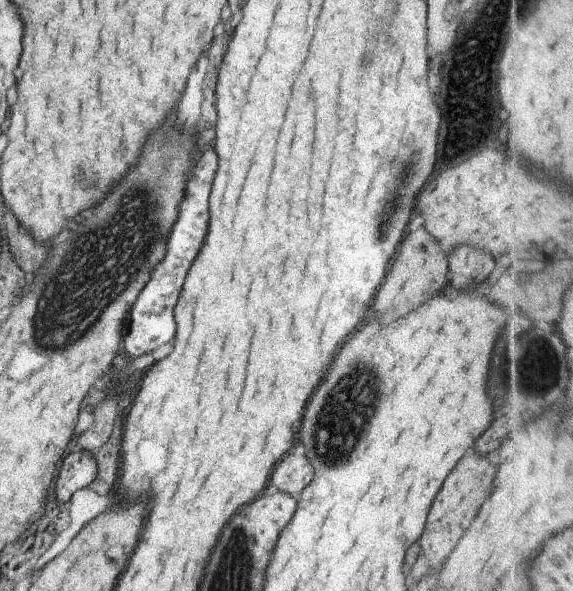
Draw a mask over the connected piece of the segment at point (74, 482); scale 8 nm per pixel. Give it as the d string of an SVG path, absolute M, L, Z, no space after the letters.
M76 448L65 456L61 462L57 480L55 480L55 494L59 502L71 498L71 494L83 486L87 486L95 478L95 455L91 456L85 449Z

